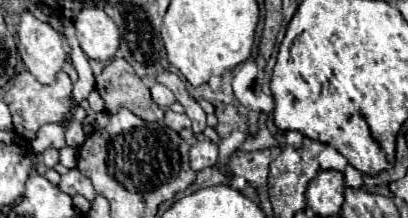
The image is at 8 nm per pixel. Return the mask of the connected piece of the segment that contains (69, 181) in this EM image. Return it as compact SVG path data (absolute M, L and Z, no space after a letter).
M72 168L68 174L64 174L62 180L60 180L60 184L58 184L58 188L60 188L62 192L70 194L70 196L82 194L82 196L88 198L88 200L94 200L94 196L96 196L94 186L90 184L90 180L88 180L86 176L82 176L82 174L78 172L78 168Z

